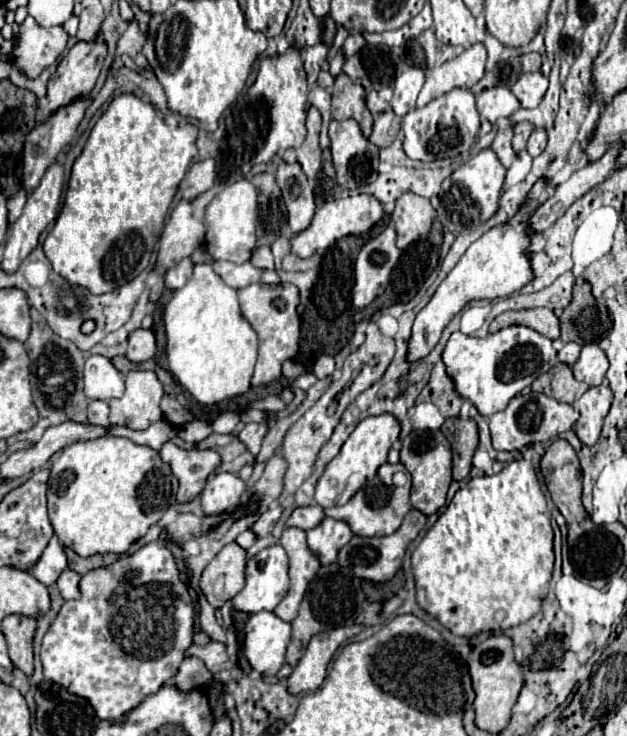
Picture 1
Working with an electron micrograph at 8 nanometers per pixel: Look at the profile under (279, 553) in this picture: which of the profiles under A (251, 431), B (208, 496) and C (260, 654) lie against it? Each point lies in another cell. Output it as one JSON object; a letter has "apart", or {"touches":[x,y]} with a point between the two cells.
{"A":"apart","B":"apart","C":{"touches":[261,610]}}

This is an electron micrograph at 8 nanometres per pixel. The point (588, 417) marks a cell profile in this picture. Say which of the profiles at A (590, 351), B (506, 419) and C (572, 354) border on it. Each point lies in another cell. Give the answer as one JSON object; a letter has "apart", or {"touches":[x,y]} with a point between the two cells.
{"A":{"touches":[597,385]},"B":{"touches":[578,416]},"C":"apart"}

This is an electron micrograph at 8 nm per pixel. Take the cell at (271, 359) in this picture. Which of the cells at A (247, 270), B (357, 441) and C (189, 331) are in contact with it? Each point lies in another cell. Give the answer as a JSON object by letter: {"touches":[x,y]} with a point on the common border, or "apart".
{"A":{"touches":[248,285]},"B":"apart","C":{"touches":[253,331]}}

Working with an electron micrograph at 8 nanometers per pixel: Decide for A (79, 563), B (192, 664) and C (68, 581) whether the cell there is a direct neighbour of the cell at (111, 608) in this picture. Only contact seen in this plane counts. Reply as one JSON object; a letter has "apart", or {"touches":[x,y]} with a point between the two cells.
{"A":{"touches":[93,569]},"B":{"touches":[177,669]},"C":{"touches":[79,591]}}

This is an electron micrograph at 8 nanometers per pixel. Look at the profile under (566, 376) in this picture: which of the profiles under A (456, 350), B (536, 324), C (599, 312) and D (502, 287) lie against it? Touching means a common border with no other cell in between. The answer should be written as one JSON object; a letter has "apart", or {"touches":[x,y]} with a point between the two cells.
{"A":{"touches":[545,372]},"B":"apart","C":"apart","D":"apart"}

